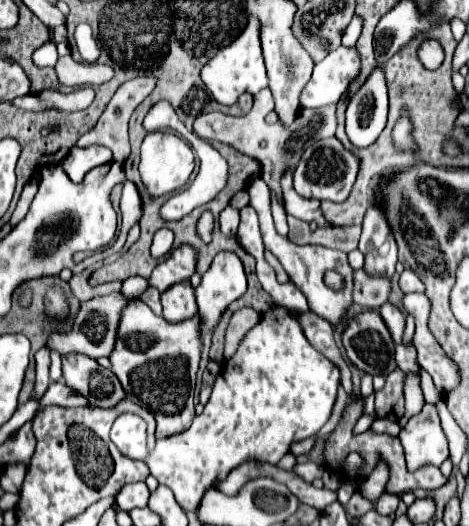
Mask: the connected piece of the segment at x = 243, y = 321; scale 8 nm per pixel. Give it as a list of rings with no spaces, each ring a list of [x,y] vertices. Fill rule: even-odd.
[[[244,307],[241,310],[236,310],[228,322],[226,328],[226,340],[224,340],[224,358],[232,358],[240,340],[244,338],[244,334],[258,324],[261,320],[261,314],[253,308]]]

